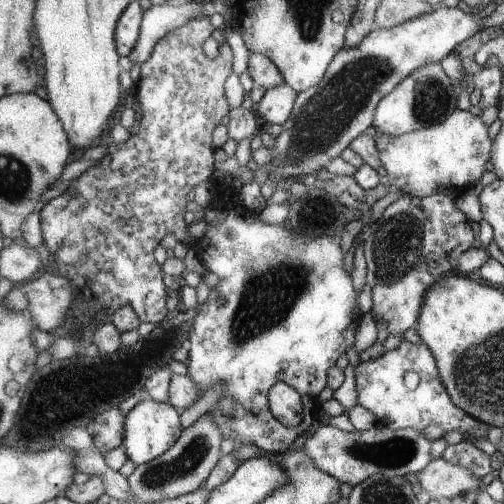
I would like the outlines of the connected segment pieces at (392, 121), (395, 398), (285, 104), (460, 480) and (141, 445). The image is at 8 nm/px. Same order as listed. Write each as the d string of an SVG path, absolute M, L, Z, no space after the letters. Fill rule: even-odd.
M440 62L424 64L422 68L406 76L401 83L385 95L377 104L376 116L371 129L386 132L390 136L400 136L421 128L440 124L457 109L459 90L454 87Z
M403 339L397 348L386 351L377 359L359 362L355 366L355 381L358 405L370 410L379 425L392 430L412 428L416 432L422 432L430 425L437 425L444 432L458 430L463 436L462 441L474 446L481 440L488 440L490 427L466 414L450 398L442 384L437 359L426 343L413 344ZM410 372L418 374L418 382L414 388L410 388L406 382L406 374Z
M286 83L266 89L260 102L254 106L262 126L284 124L292 112L296 97L296 90Z
M442 457L433 459L415 475L422 492L427 492L431 499L445 502L458 494L474 492L482 484L482 479L476 478L468 468L450 464Z
M148 397L143 398L126 414L124 450L127 458L141 465L164 455L181 436L181 412L170 403L161 403Z

